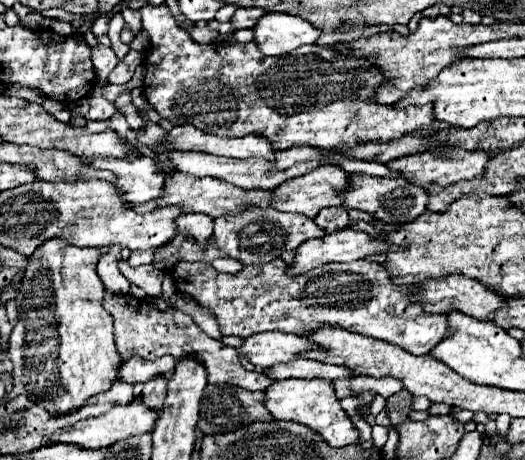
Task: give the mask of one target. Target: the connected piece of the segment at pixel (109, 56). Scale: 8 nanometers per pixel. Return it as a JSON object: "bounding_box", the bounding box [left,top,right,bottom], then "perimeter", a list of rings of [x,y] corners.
{"bounding_box":[92,44,118,86],"perimeter":[[[100,44],[98,48],[92,50],[92,64],[94,64],[94,72],[96,72],[96,82],[102,86],[102,84],[106,84],[108,74],[118,64],[118,58],[112,48],[106,48]]]}

